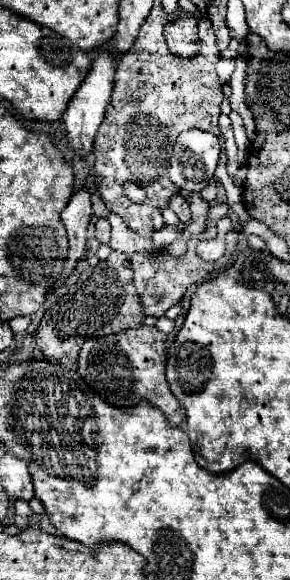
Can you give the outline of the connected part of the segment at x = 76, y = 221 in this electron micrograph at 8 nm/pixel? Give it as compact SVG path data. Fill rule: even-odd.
M86 188L78 190L72 200L68 202L68 206L62 212L62 222L66 226L68 232L68 240L70 240L70 250L68 250L68 260L66 260L66 268L64 274L58 278L58 282L54 284L56 288L72 274L74 262L84 254L84 242L86 242L86 228L90 224L90 216L92 216L92 202L90 202L90 192Z

